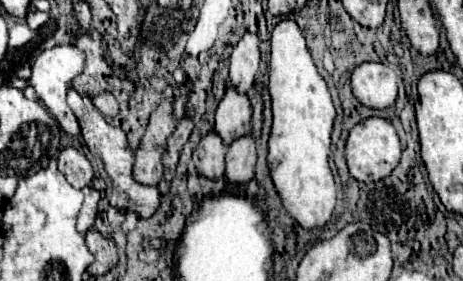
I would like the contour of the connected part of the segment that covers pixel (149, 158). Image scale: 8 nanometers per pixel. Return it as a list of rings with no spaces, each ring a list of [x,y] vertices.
[[[164,91],[158,109],[150,115],[150,123],[140,141],[134,161],[134,179],[142,185],[158,185],[162,179],[162,153],[166,151],[166,139],[174,133],[176,121],[172,119],[172,91]]]

